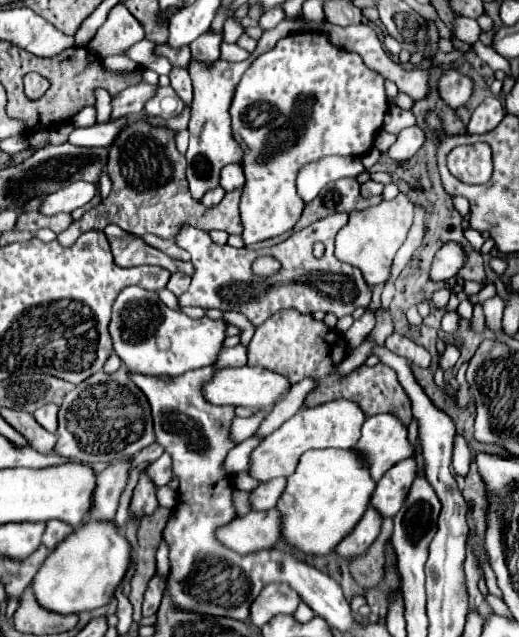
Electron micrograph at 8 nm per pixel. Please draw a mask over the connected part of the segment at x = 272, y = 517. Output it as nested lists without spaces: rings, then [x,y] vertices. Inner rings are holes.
[[[275,508],[267,512],[249,512],[217,528],[215,536],[225,548],[239,554],[265,550],[281,540],[281,518]]]

